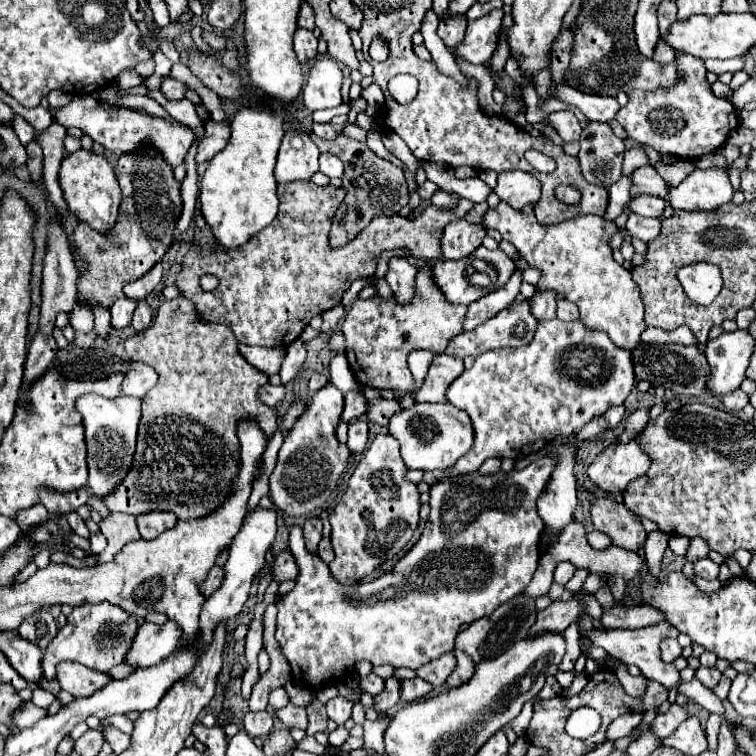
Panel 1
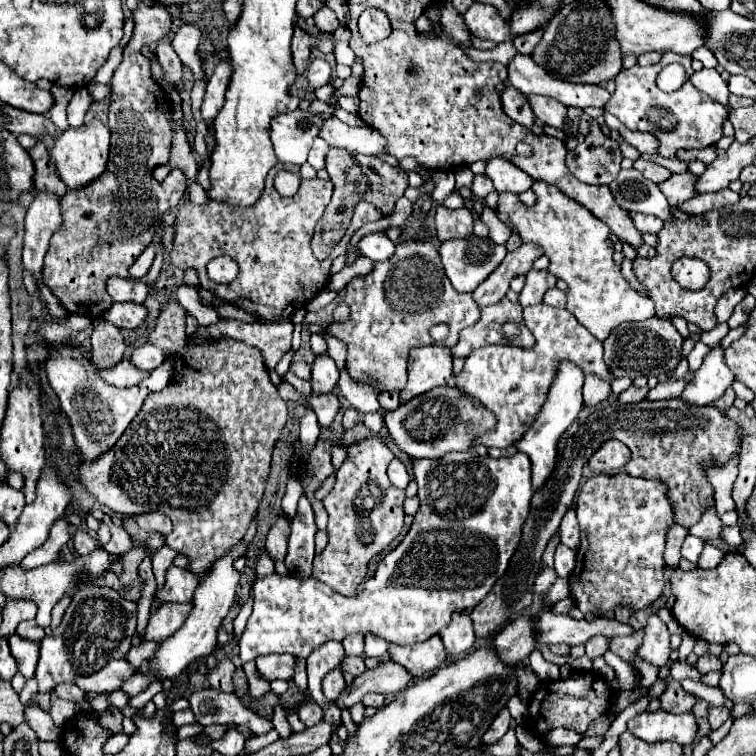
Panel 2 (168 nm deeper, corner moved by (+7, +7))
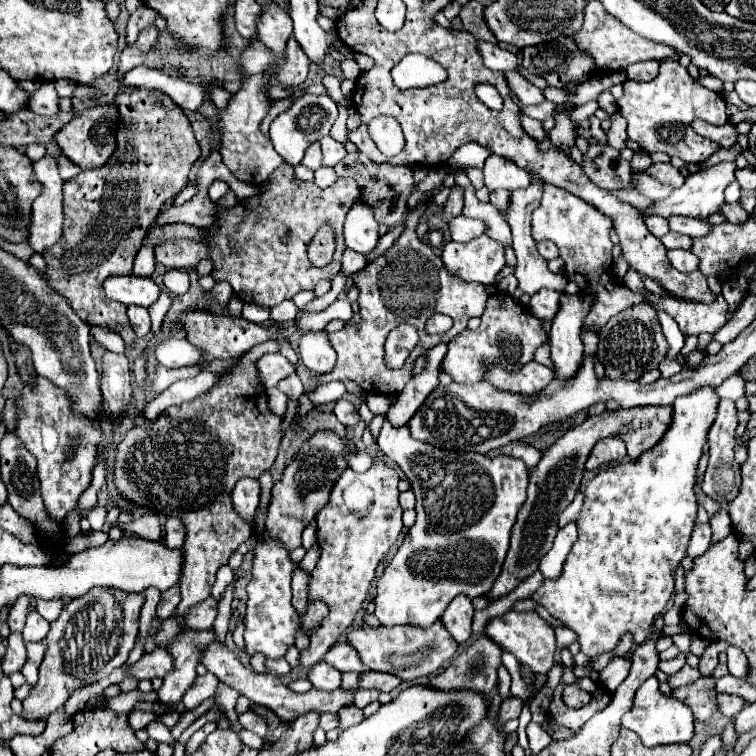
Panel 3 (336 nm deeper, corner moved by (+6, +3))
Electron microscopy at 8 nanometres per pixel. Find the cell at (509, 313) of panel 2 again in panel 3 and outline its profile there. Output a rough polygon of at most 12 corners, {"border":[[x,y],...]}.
{"border":[[505,292],[477,330],[459,332],[441,370],[459,384],[517,372],[547,342],[541,320]]}

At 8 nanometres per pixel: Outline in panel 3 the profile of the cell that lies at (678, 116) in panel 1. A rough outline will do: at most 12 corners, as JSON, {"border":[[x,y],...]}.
{"border":[[675,58],[625,80],[617,108],[641,150],[701,164],[719,144],[695,118],[729,122],[721,94]]}

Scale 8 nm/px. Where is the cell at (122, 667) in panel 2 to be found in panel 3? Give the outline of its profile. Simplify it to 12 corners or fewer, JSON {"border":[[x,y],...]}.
{"border":[[155,648],[135,666],[129,676],[151,680],[173,670],[173,656]]}

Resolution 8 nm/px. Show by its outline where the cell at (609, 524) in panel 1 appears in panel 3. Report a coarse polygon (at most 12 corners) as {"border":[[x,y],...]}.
{"border":[[719,396],[585,486],[579,536],[531,596],[589,658],[643,642],[697,518]]}

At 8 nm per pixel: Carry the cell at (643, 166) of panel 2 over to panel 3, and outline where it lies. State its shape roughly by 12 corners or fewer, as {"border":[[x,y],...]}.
{"border":[[651,164],[647,168],[659,182],[679,188],[681,172],[671,164]]}

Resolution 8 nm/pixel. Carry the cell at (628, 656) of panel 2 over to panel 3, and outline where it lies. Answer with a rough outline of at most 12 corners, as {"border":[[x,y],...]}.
{"border":[[657,678],[635,694],[623,726],[645,746],[689,742],[693,714]]}

